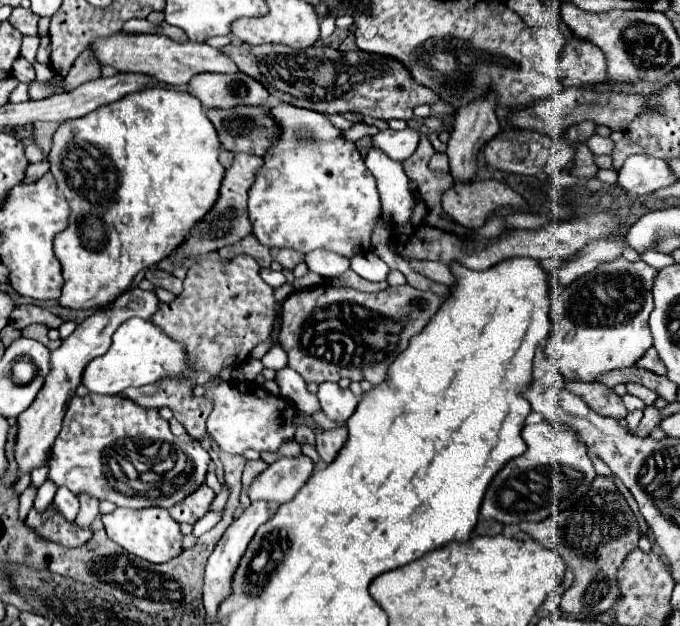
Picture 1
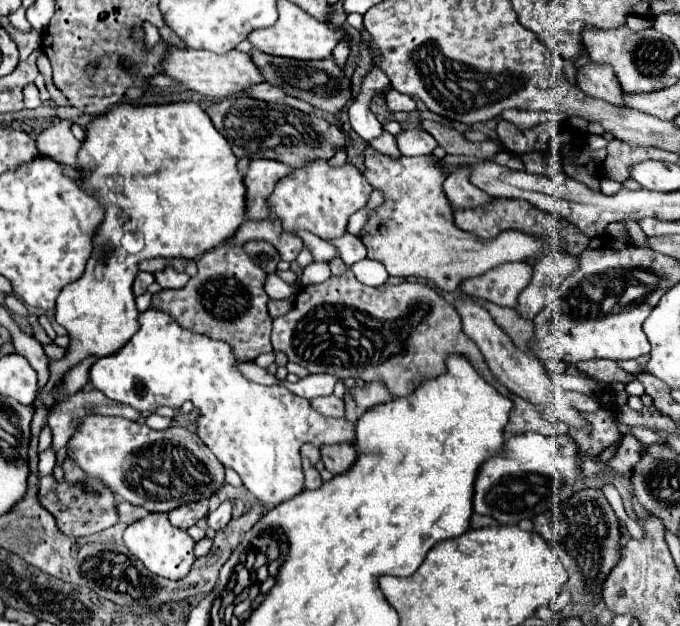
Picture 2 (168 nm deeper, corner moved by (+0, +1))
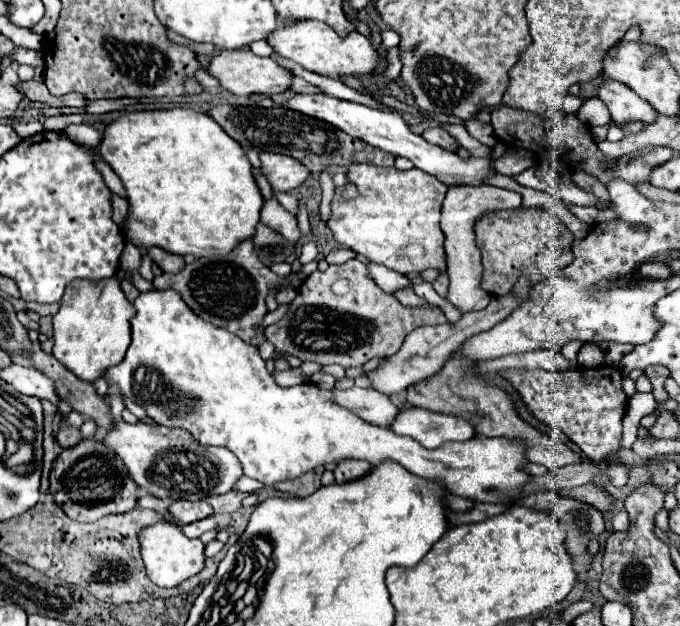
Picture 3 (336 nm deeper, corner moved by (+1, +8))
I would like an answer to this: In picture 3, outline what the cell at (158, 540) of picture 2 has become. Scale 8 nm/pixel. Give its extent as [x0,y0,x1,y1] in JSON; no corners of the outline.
[140,522,206,588]

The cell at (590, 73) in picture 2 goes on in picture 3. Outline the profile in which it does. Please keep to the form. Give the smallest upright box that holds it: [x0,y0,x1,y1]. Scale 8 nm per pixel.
[598,80,658,124]

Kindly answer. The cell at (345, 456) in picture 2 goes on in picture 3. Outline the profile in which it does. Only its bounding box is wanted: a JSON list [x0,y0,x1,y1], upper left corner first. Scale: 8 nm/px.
[334,460,372,484]

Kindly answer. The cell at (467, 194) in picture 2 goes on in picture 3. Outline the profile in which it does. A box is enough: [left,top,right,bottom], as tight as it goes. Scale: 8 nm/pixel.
[442,186,522,312]

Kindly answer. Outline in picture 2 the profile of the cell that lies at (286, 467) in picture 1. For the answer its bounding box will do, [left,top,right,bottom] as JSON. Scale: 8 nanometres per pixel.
[209,501,235,531]

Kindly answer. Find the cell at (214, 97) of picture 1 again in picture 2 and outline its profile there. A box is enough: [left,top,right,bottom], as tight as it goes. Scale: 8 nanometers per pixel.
[247,83,285,101]

